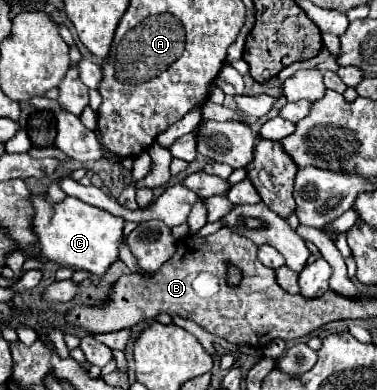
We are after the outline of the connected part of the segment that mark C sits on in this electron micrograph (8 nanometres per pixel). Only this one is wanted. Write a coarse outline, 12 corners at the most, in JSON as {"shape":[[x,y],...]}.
{"shape":[[32,196],[44,260],[104,276],[122,218],[70,196]]}

